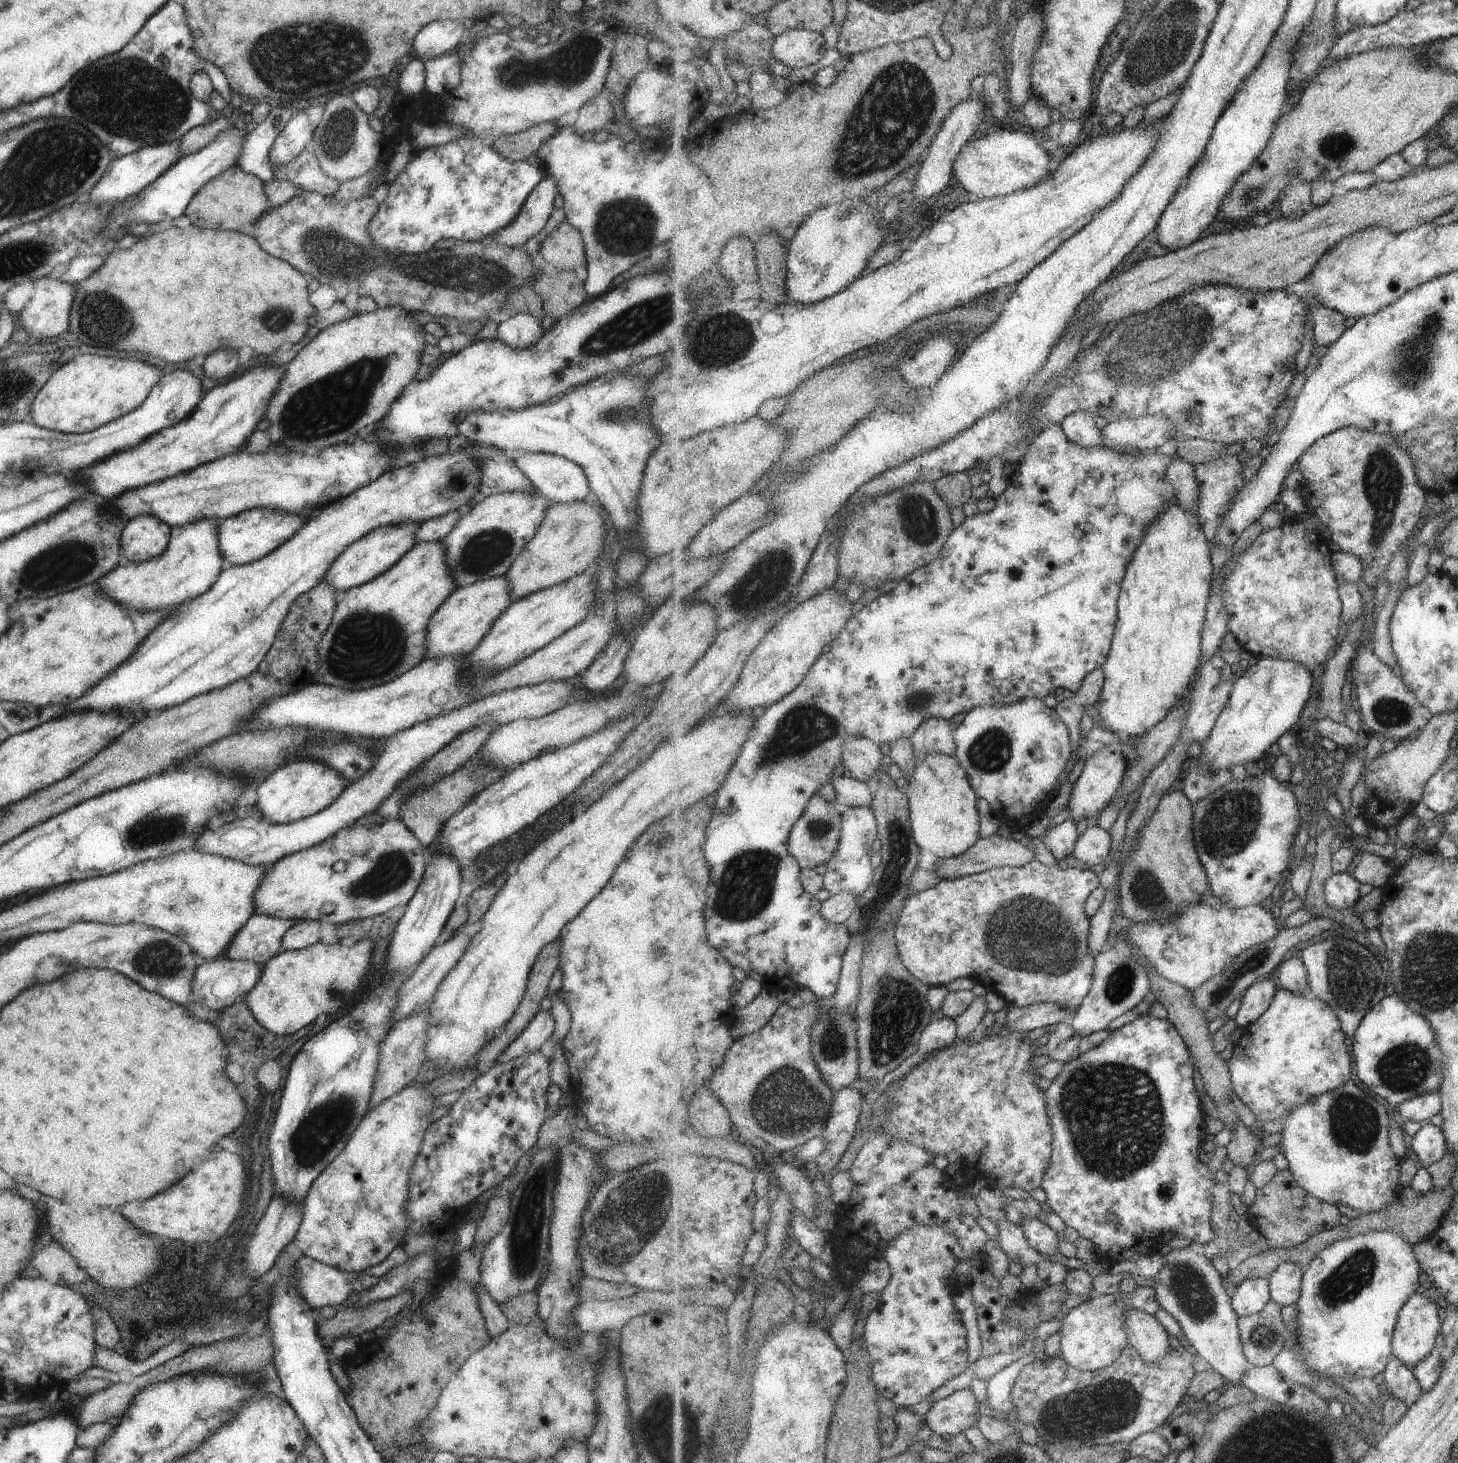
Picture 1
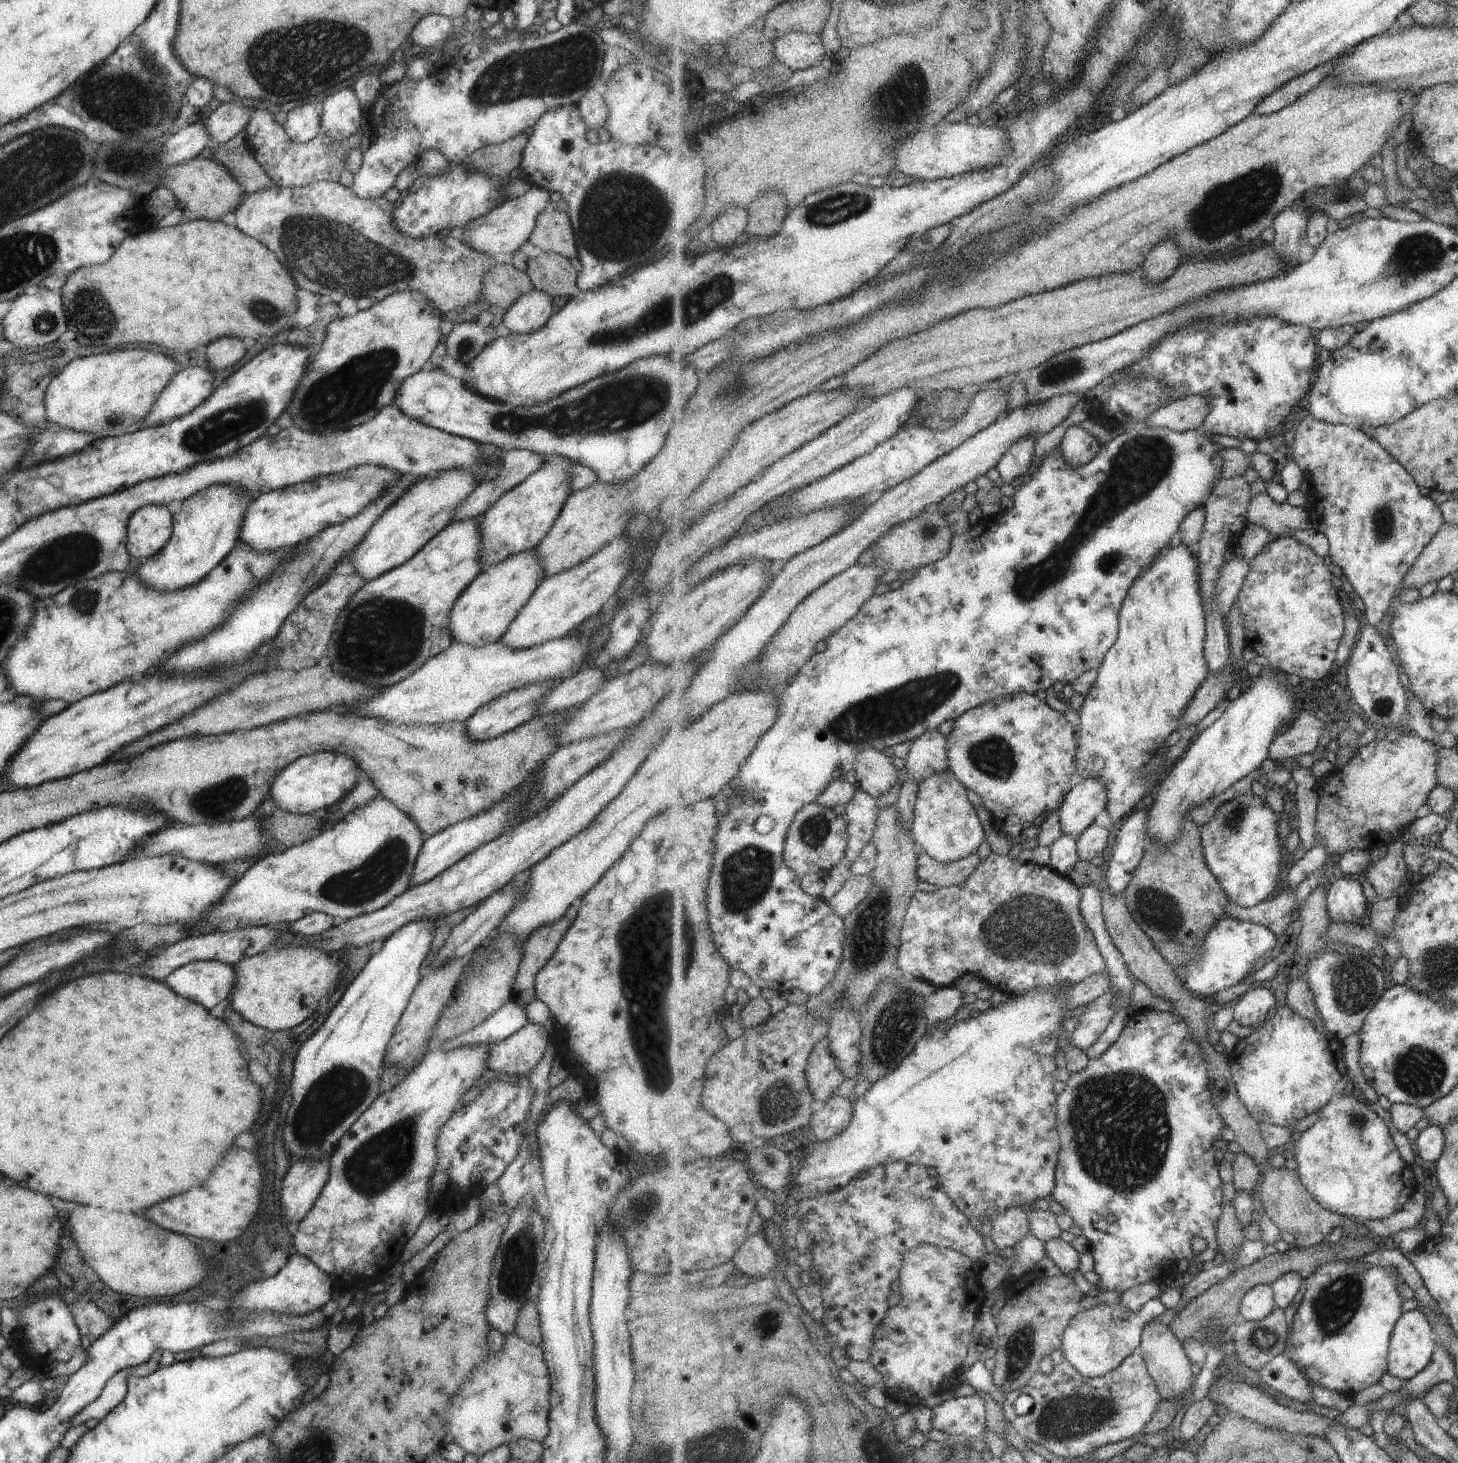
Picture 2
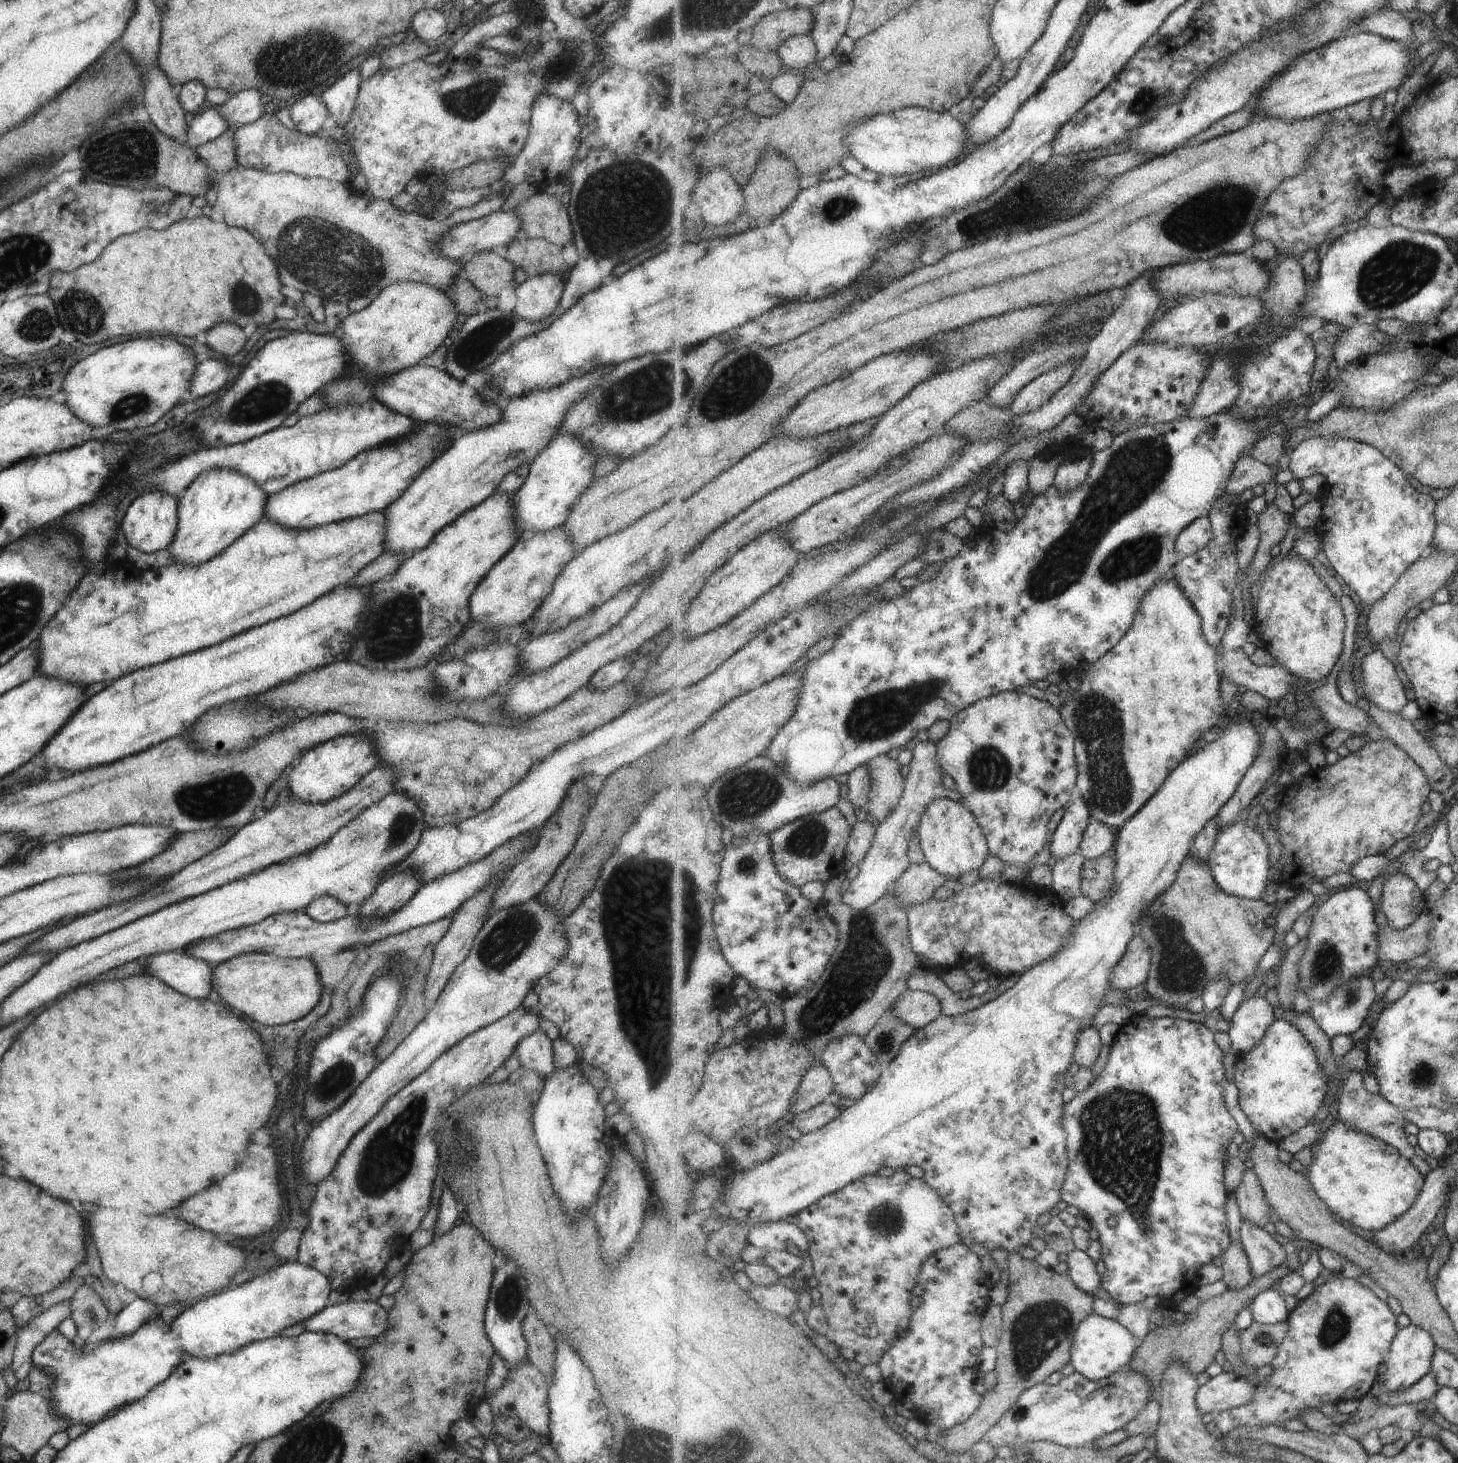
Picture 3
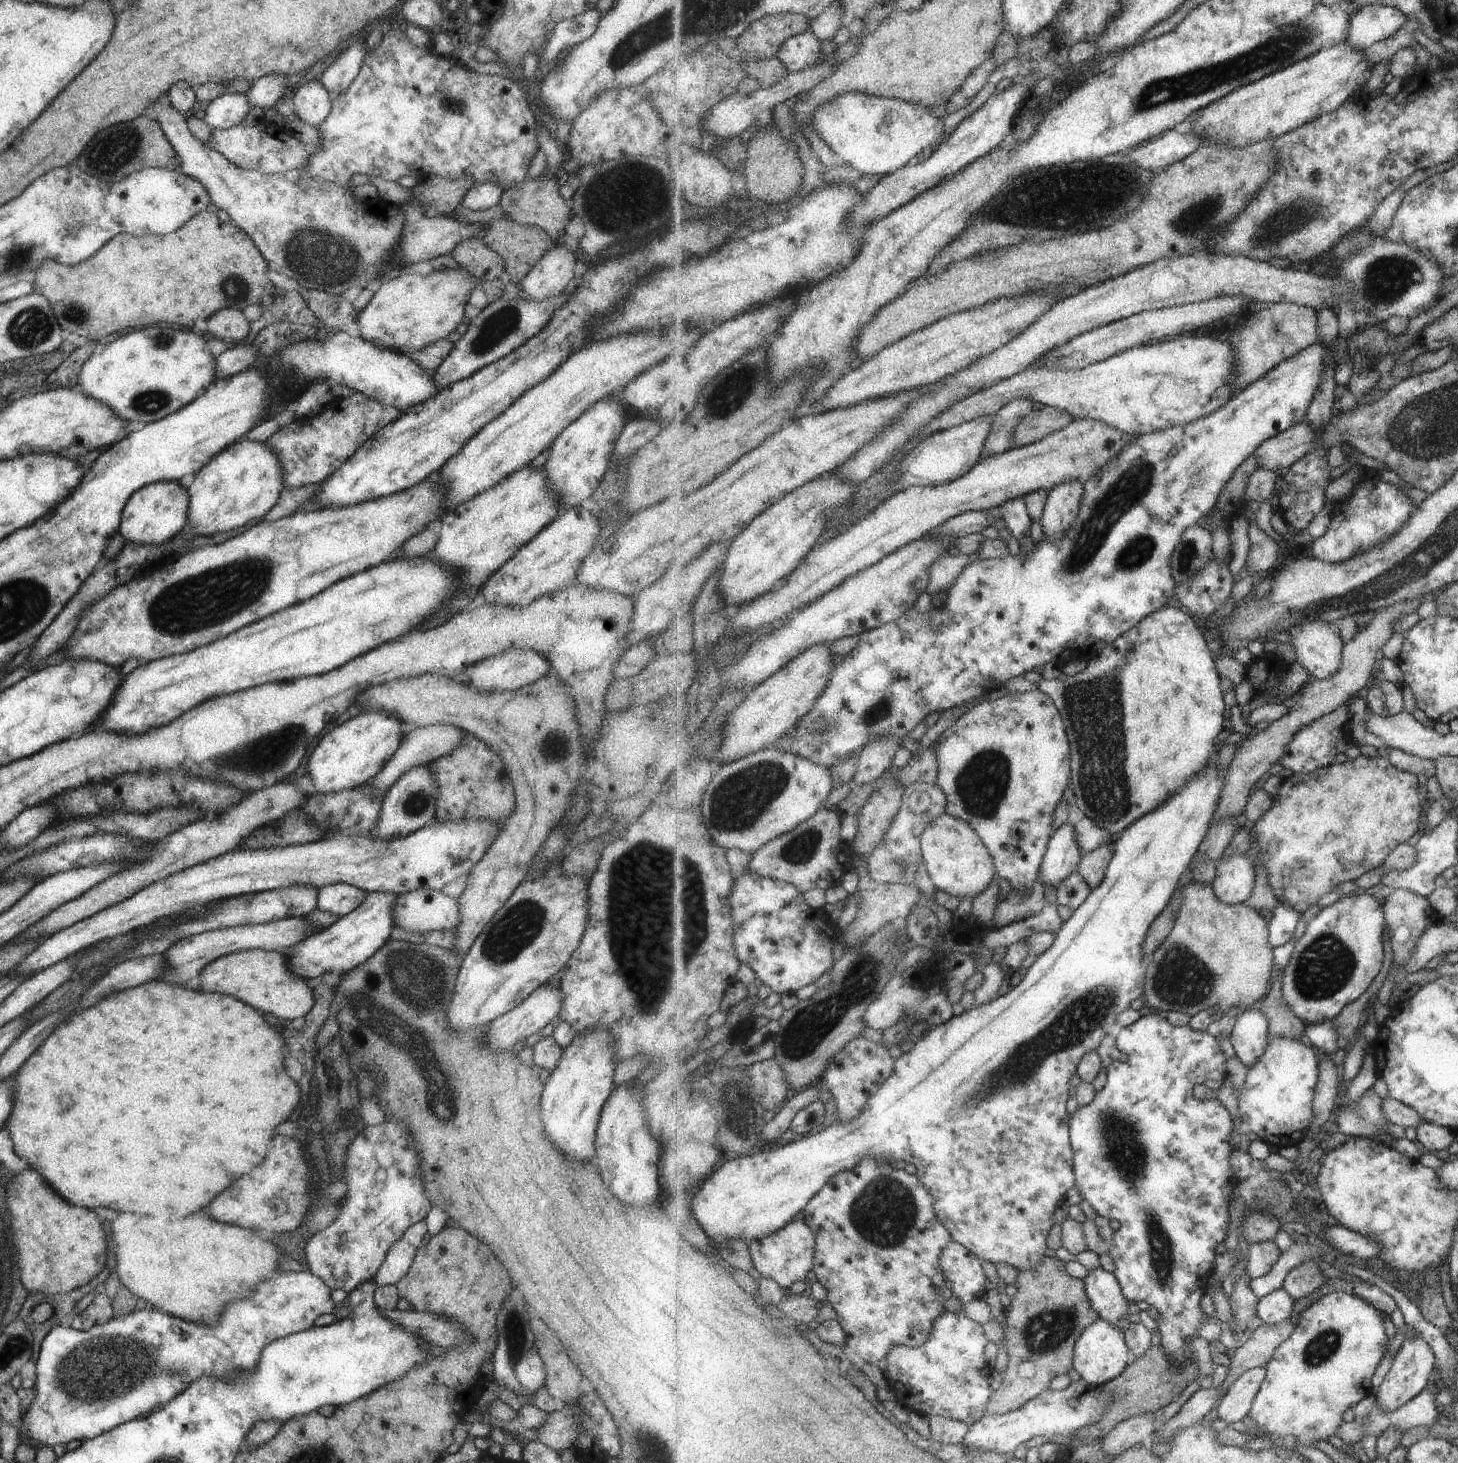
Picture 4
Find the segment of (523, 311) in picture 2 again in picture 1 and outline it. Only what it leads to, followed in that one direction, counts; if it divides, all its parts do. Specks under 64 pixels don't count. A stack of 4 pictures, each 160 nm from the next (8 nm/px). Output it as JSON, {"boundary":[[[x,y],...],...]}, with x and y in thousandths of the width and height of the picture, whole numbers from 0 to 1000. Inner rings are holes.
{"boundary":[[[354,213],[351,217],[342,221],[340,231],[353,239],[365,237],[372,228],[370,219],[363,214]]]}

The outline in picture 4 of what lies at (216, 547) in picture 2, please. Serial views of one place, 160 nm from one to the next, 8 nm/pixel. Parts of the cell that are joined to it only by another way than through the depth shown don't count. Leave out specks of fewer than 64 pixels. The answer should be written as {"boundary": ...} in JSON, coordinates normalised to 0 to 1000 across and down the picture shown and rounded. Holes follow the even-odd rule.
{"boundary":[[[165,300],[139,318],[128,334],[129,347],[126,361],[133,366],[156,364],[175,355],[188,345],[195,331],[192,314],[182,301]]]}

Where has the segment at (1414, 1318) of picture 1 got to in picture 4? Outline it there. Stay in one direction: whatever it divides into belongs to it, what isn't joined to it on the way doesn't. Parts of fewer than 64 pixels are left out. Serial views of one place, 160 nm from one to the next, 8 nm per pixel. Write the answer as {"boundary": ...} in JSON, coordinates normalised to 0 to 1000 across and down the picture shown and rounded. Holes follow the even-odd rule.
{"boundary":[[[973,913],[971,915],[963,916],[945,952],[943,953],[944,958],[946,958],[946,961],[950,965],[962,962],[962,961],[965,960],[965,958],[968,958],[969,956],[971,956],[979,949],[979,946],[981,943],[981,939],[984,936],[984,932],[986,933],[986,930],[984,923],[976,915],[973,915]]]}

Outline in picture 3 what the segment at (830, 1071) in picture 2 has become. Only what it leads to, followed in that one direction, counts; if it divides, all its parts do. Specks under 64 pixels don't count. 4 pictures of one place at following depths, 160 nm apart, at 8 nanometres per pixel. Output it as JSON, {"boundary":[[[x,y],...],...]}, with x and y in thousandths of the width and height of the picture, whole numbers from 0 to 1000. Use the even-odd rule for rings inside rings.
{"boundary":[[[561,725],[552,735],[545,750],[543,761],[545,762],[555,759],[562,755],[567,754],[572,746],[572,738],[567,729]]]}

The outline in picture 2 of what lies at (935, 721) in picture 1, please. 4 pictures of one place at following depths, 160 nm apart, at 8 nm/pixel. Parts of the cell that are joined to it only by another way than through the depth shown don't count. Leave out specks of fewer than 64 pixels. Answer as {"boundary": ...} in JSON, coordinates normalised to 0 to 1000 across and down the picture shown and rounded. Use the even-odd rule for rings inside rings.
{"boundary":[[[636,500],[627,506],[621,518],[624,532],[630,537],[639,530],[651,526],[650,509],[650,504],[643,500]]]}

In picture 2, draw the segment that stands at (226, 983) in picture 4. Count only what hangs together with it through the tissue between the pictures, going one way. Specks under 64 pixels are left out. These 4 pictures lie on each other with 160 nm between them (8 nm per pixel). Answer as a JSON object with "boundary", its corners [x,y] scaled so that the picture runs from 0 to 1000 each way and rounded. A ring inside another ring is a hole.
{"boundary":[[[186,647],[180,651],[167,654],[163,657],[160,661],[161,670],[157,678],[158,687],[161,692],[163,692],[168,697],[172,700],[180,702],[185,705],[192,705],[200,703],[205,699],[208,699],[211,694],[216,692],[216,688],[219,683],[230,675],[233,666],[237,663],[236,658],[228,658],[226,652],[211,647],[204,647],[189,647]]]}

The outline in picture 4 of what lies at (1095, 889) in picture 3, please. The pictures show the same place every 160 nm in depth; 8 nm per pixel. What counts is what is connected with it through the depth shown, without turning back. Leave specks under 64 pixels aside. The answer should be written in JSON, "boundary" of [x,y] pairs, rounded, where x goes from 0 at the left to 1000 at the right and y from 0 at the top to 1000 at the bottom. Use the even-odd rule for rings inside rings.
{"boundary":[[[758,576],[750,582],[742,583],[739,596],[749,608],[752,607],[757,602],[761,590],[764,586],[763,581],[763,576]]]}

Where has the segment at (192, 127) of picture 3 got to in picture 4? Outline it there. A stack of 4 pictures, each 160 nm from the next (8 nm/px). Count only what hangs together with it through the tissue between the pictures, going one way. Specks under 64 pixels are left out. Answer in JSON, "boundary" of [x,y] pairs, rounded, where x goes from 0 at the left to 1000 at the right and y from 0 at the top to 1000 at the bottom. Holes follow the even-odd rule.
{"boundary":[[[153,64],[141,74],[139,83],[145,88],[155,88],[173,80],[168,64]]]}

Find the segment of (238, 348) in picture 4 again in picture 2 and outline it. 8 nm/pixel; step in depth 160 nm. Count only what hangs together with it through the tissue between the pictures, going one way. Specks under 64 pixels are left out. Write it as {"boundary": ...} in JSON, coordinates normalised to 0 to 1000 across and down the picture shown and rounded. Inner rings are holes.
{"boundary":[[[136,250],[123,252],[97,287],[98,291],[112,289],[131,282],[145,269],[146,254]]]}

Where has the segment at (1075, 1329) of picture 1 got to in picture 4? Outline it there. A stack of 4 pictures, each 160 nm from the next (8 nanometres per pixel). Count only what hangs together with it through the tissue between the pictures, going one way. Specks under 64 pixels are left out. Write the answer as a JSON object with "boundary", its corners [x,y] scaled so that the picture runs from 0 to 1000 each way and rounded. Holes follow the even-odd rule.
{"boundary":[[[754,901],[740,914],[736,925],[736,935],[748,947],[759,947],[770,939],[776,932],[776,928],[776,924],[772,916],[771,910],[762,904]]]}

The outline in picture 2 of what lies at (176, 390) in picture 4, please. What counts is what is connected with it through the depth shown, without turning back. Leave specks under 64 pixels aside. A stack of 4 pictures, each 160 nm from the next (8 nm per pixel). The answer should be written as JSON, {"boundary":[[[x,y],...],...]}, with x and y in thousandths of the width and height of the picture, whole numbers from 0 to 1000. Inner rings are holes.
{"boundary":[[[78,238],[72,241],[62,242],[48,246],[32,263],[29,276],[32,290],[36,289],[43,293],[48,293],[56,295],[69,295],[69,298],[75,299],[86,296],[86,293],[91,288],[97,288],[102,282],[112,264],[123,252],[123,249],[113,241],[98,239],[98,238]]]}

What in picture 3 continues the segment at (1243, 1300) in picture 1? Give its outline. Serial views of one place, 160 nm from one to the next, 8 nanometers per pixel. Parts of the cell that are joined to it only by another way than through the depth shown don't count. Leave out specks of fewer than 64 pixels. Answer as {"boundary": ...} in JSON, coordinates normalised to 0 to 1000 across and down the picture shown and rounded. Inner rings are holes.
{"boundary":[[[876,882],[865,883],[857,892],[860,903],[868,906],[874,906],[884,903],[884,895],[880,886]]]}

